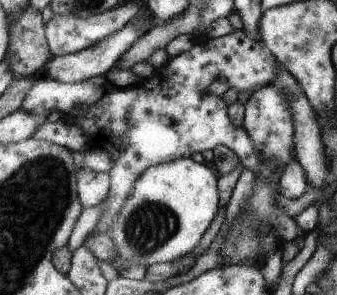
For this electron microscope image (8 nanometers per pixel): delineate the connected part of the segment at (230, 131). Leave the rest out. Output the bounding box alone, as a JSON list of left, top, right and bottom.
[18,29,280,233]

